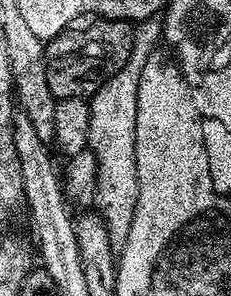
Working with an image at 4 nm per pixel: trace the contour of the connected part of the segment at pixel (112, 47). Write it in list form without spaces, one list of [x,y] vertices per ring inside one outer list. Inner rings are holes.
[[[98,18],[87,24],[87,28],[71,26],[45,45],[48,90],[52,90],[55,101],[93,93],[98,85],[115,76],[132,54],[135,29],[127,21]]]

